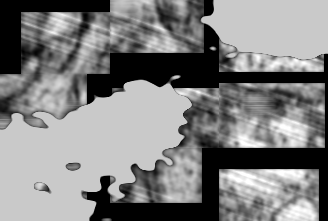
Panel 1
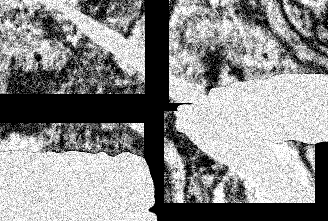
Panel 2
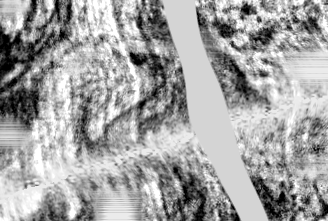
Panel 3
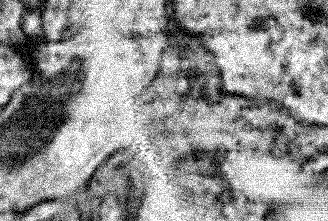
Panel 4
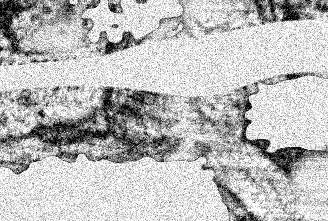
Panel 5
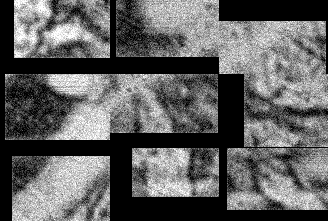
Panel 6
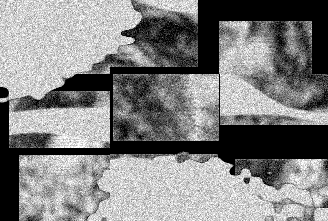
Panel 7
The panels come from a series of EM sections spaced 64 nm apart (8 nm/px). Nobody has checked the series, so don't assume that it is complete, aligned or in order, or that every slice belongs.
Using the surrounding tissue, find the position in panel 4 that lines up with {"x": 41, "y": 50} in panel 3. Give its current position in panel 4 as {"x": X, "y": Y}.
{"x": 63, "y": 52}

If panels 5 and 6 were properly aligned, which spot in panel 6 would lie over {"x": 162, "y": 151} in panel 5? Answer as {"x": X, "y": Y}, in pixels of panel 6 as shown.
{"x": 174, "y": 114}

